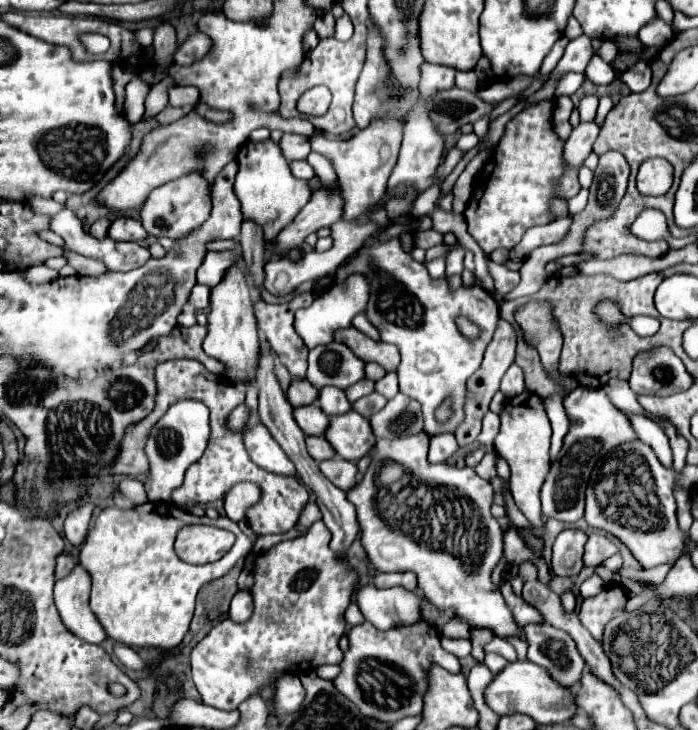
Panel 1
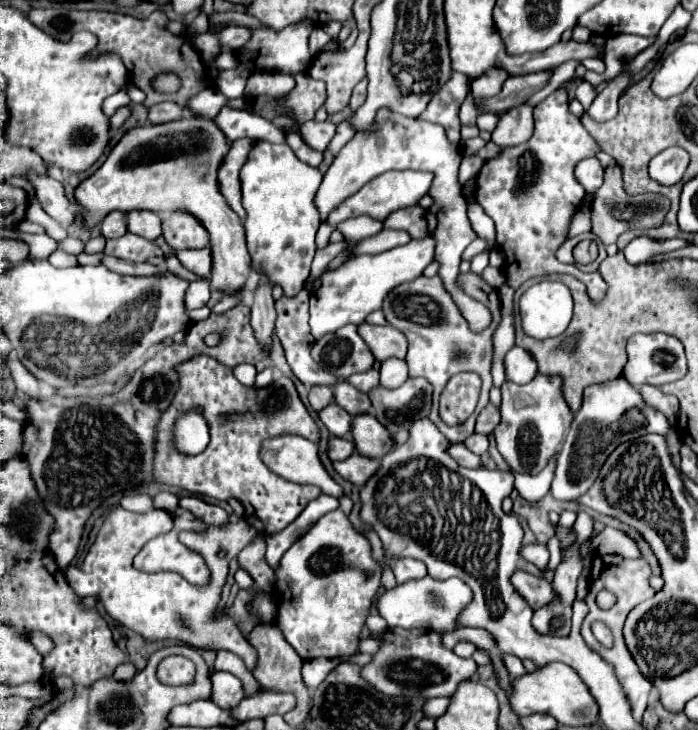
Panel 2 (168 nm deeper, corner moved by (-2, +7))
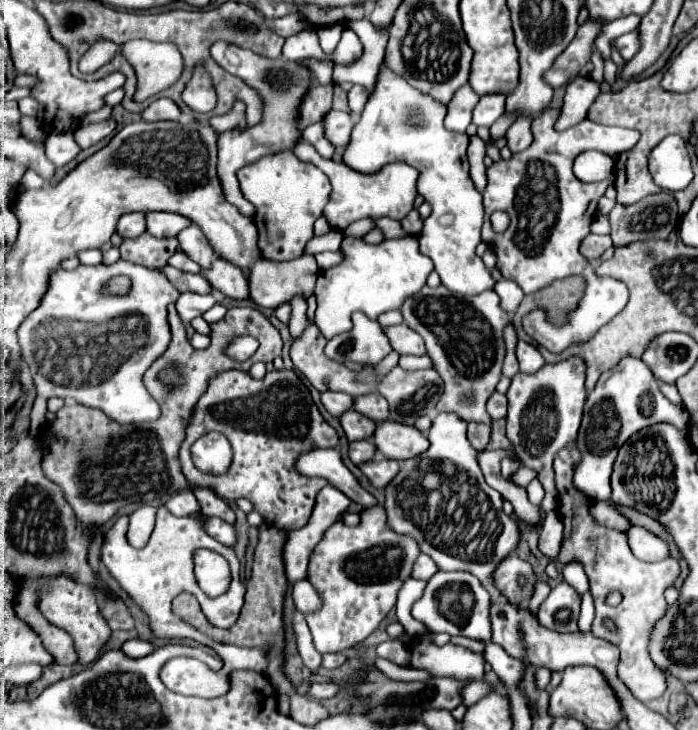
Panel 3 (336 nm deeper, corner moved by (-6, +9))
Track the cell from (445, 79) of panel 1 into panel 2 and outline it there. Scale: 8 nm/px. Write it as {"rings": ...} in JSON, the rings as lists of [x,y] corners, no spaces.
{"rings":[[[452,73],[452,81],[448,81],[448,85],[440,89],[440,93],[436,93],[436,97],[430,101],[428,109],[420,117],[426,117],[426,121],[432,123],[440,123],[446,129],[448,139],[452,143],[458,143],[462,127],[458,111],[468,93],[470,93],[470,79],[464,77],[462,73]]]}

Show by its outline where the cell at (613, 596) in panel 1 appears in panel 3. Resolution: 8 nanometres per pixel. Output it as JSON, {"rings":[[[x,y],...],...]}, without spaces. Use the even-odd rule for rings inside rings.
{"rings":[[[570,443],[568,447],[564,447],[554,461],[556,487],[560,491],[558,515],[564,523],[564,541],[562,541],[562,551],[560,551],[558,559],[562,563],[578,559],[584,565],[584,571],[590,579],[590,593],[594,597],[594,607],[596,607],[592,633],[596,637],[610,641],[612,645],[616,645],[620,649],[618,675],[628,685],[628,689],[644,703],[654,701],[666,689],[666,675],[662,669],[658,669],[652,663],[652,659],[648,655],[648,631],[652,629],[652,623],[656,619],[660,619],[660,615],[664,615],[664,609],[666,609],[664,589],[676,581],[678,571],[680,571],[678,561],[666,559],[660,563],[644,563],[632,555],[632,551],[626,543],[626,535],[622,531],[600,527],[590,515],[590,499],[572,485],[572,465],[576,461],[580,461],[576,443]],[[610,591],[622,593],[624,599],[618,607],[608,607],[604,603],[604,599]],[[604,619],[612,619],[618,625],[618,631],[616,633],[608,631],[602,625]]]}

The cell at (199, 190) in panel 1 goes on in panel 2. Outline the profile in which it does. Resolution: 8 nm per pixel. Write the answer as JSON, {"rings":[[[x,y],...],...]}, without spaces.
{"rings":[[[162,213],[162,229],[166,243],[174,249],[204,249],[210,239],[206,229],[188,213]]]}

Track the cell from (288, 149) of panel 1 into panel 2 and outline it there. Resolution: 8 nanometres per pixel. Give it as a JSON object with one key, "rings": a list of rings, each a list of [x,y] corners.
{"rings":[[[308,121],[300,127],[300,135],[316,151],[326,151],[334,133],[336,133],[336,125],[330,121]]]}

